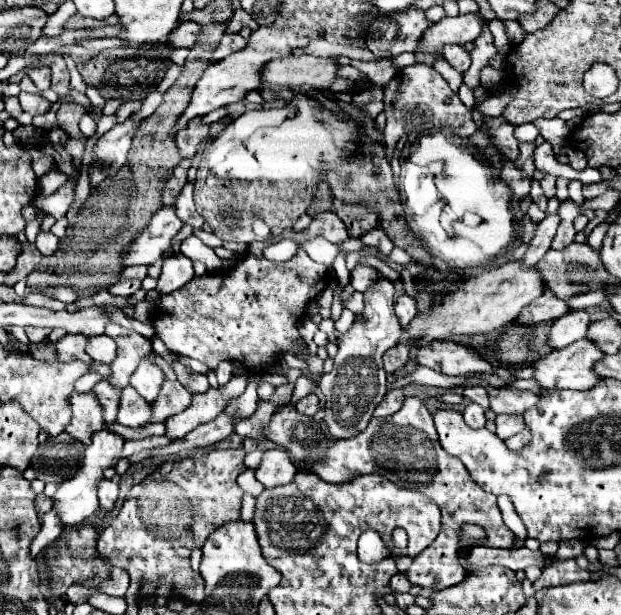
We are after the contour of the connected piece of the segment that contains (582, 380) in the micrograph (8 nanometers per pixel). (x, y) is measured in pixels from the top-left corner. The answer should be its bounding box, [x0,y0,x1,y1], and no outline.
[533,341,603,391]

